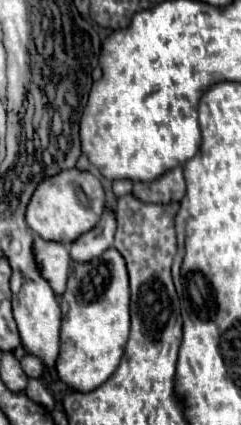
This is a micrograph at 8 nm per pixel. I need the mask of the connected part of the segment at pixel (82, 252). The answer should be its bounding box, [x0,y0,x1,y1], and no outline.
[69,208,115,264]

